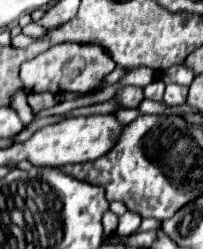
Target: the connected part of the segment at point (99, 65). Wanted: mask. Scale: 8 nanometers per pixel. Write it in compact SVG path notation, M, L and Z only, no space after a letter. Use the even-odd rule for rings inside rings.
M55 44L47 52L41 52L33 60L20 66L19 76L29 92L91 92L99 82L115 68L115 62L101 52L97 44Z

